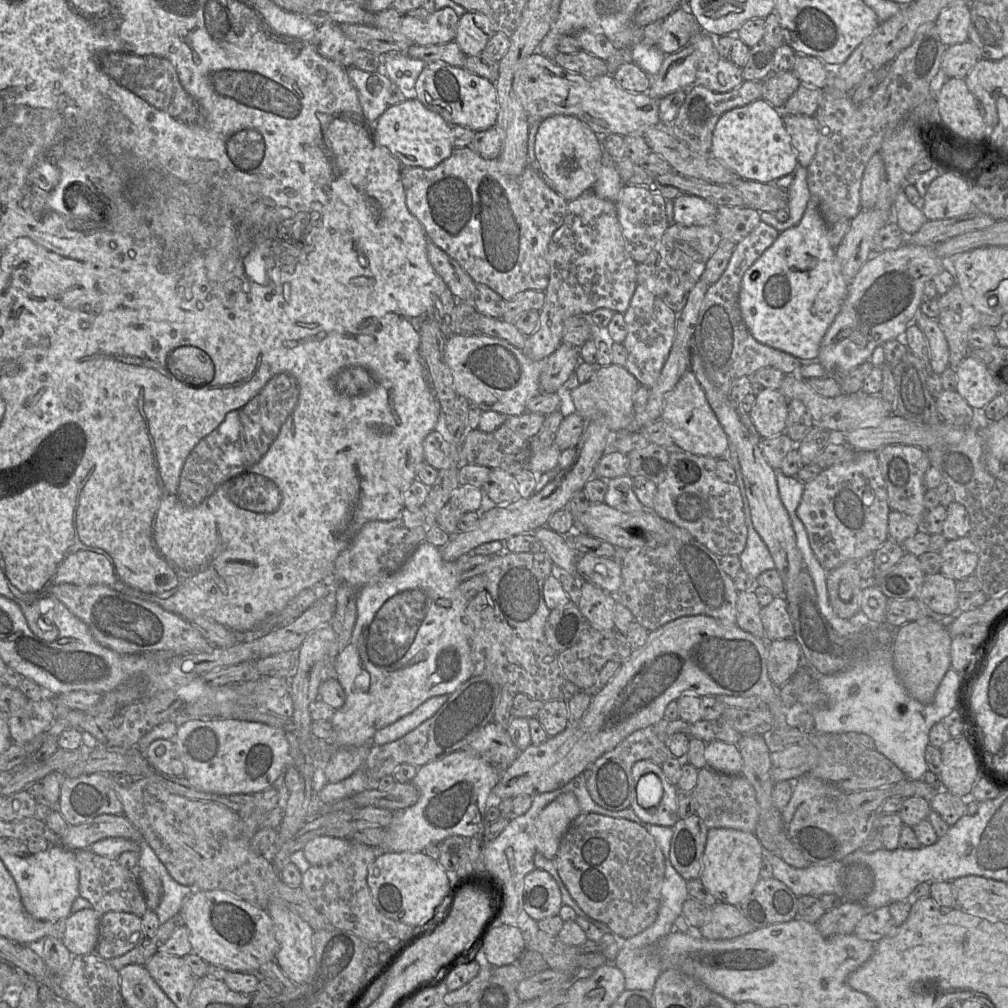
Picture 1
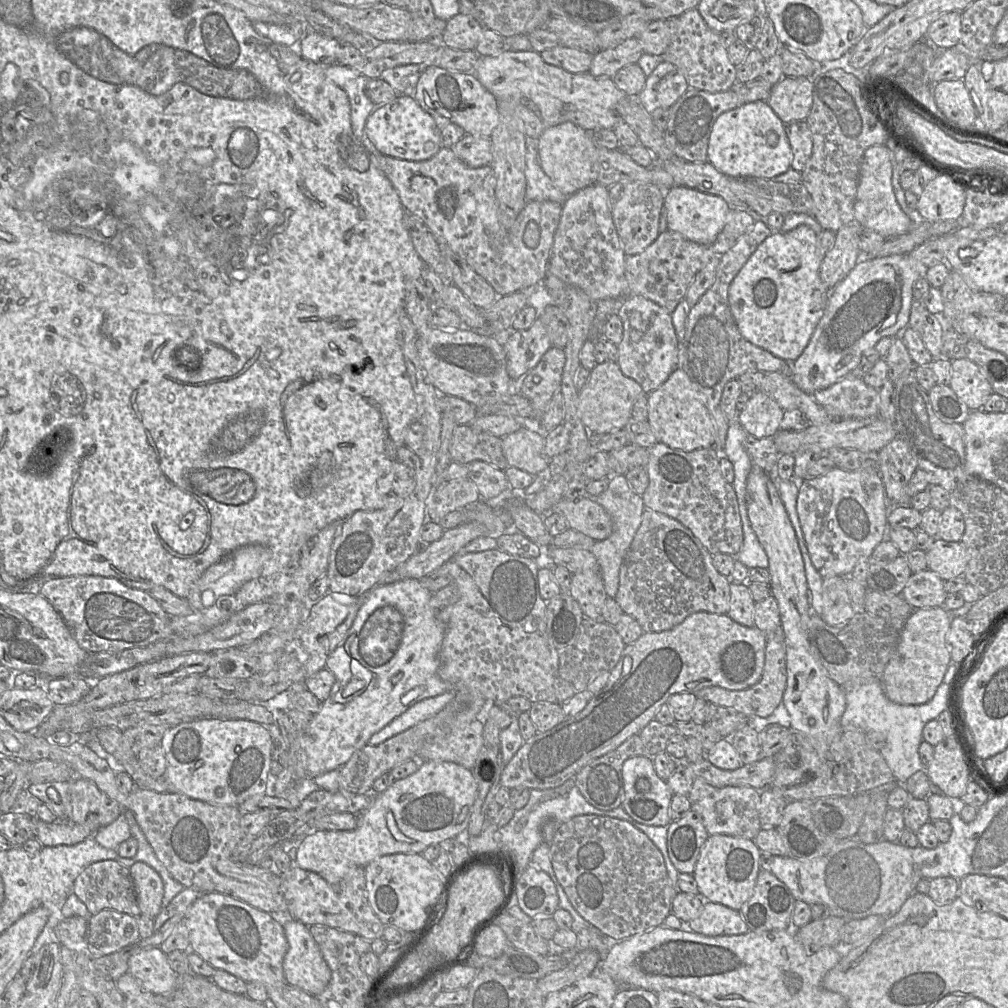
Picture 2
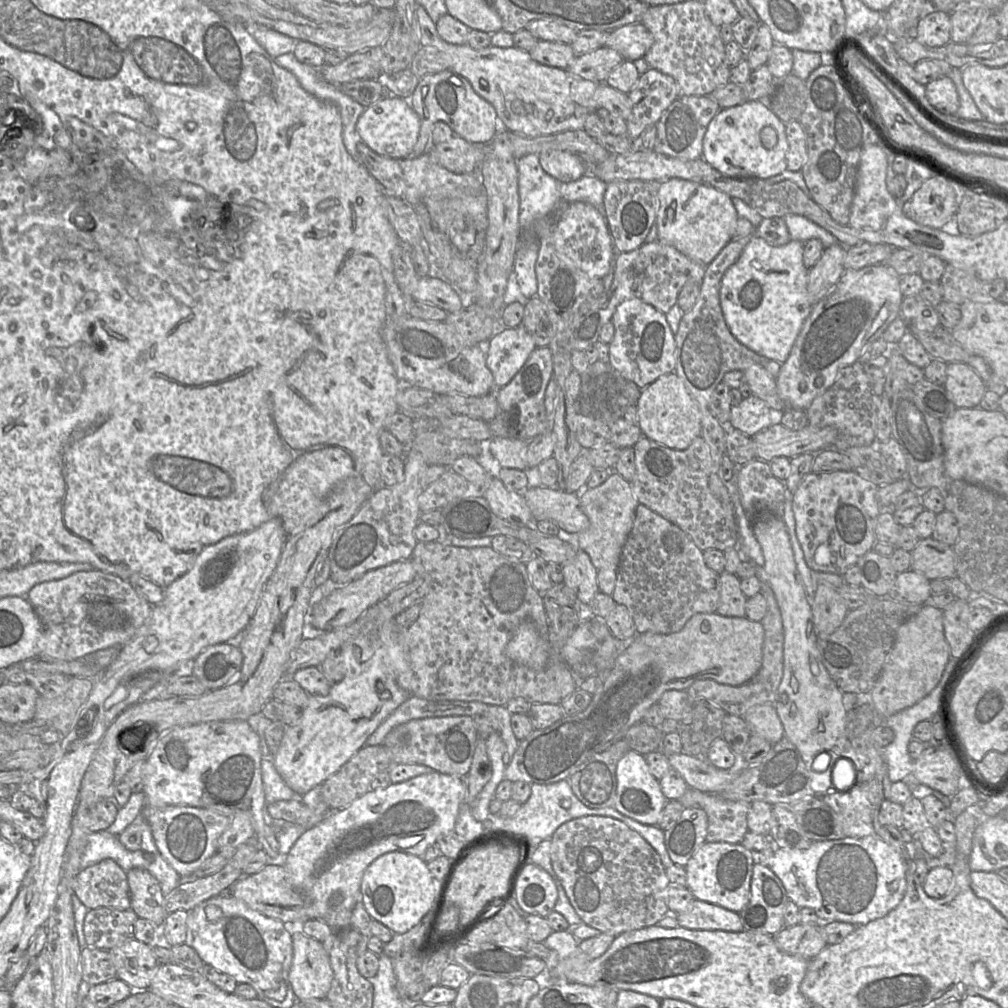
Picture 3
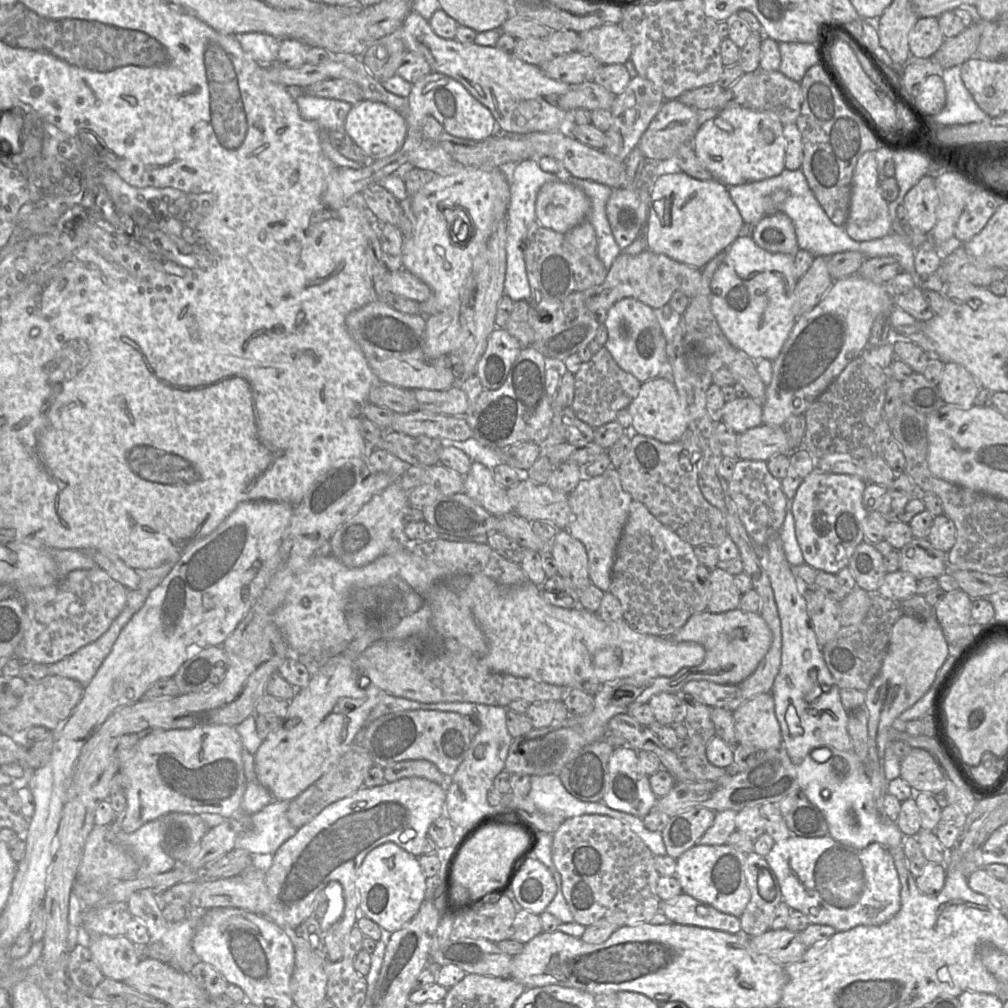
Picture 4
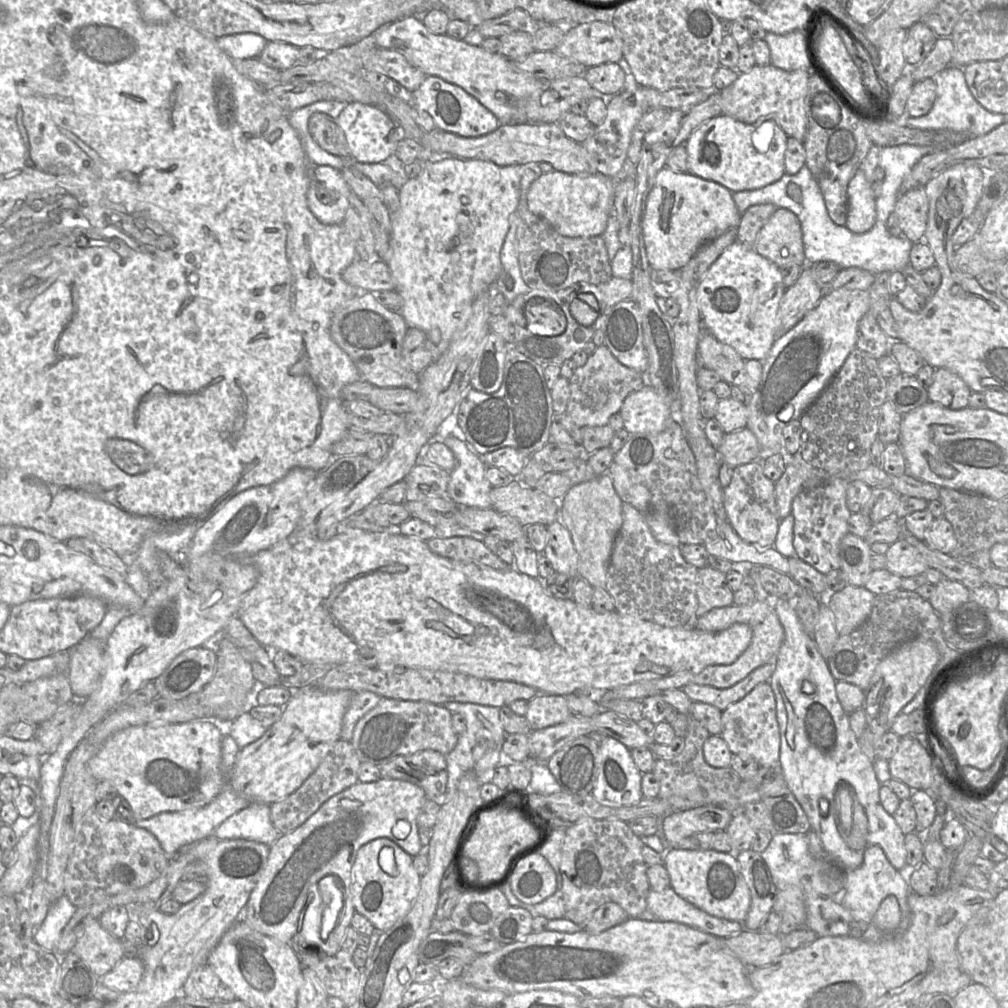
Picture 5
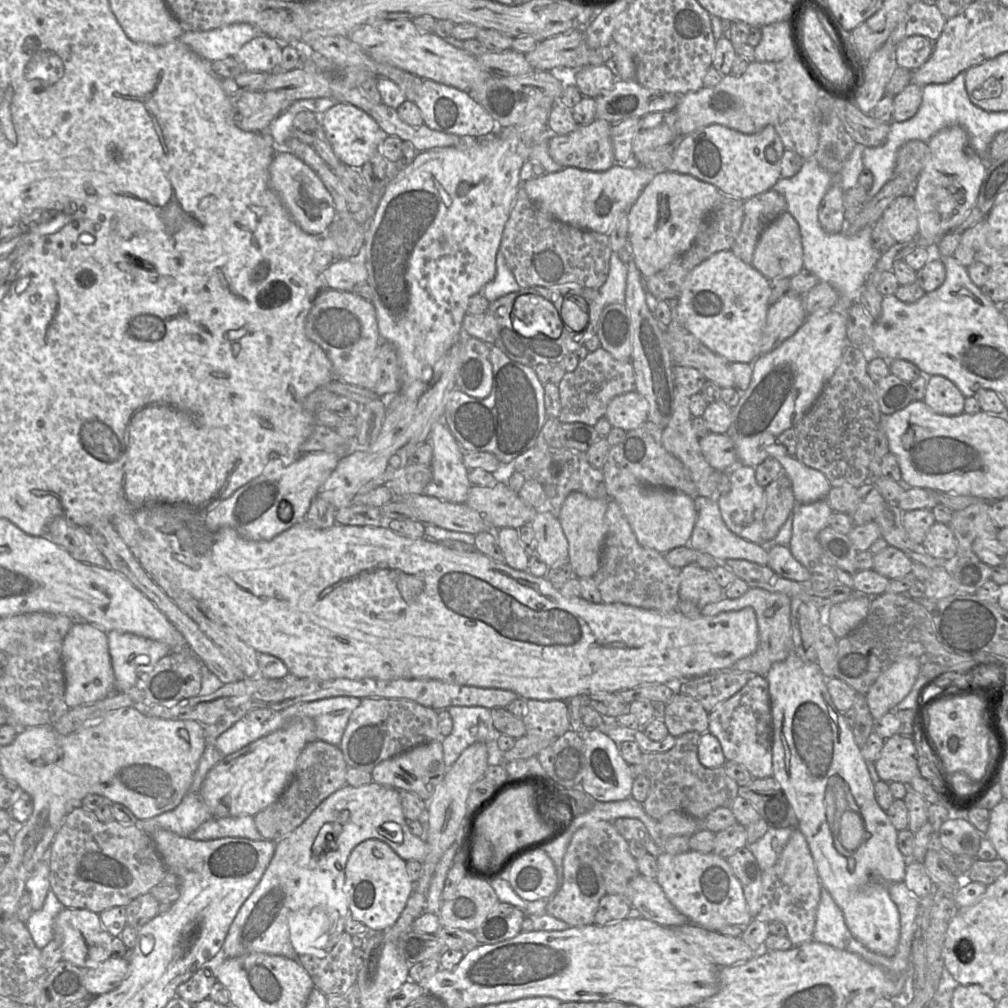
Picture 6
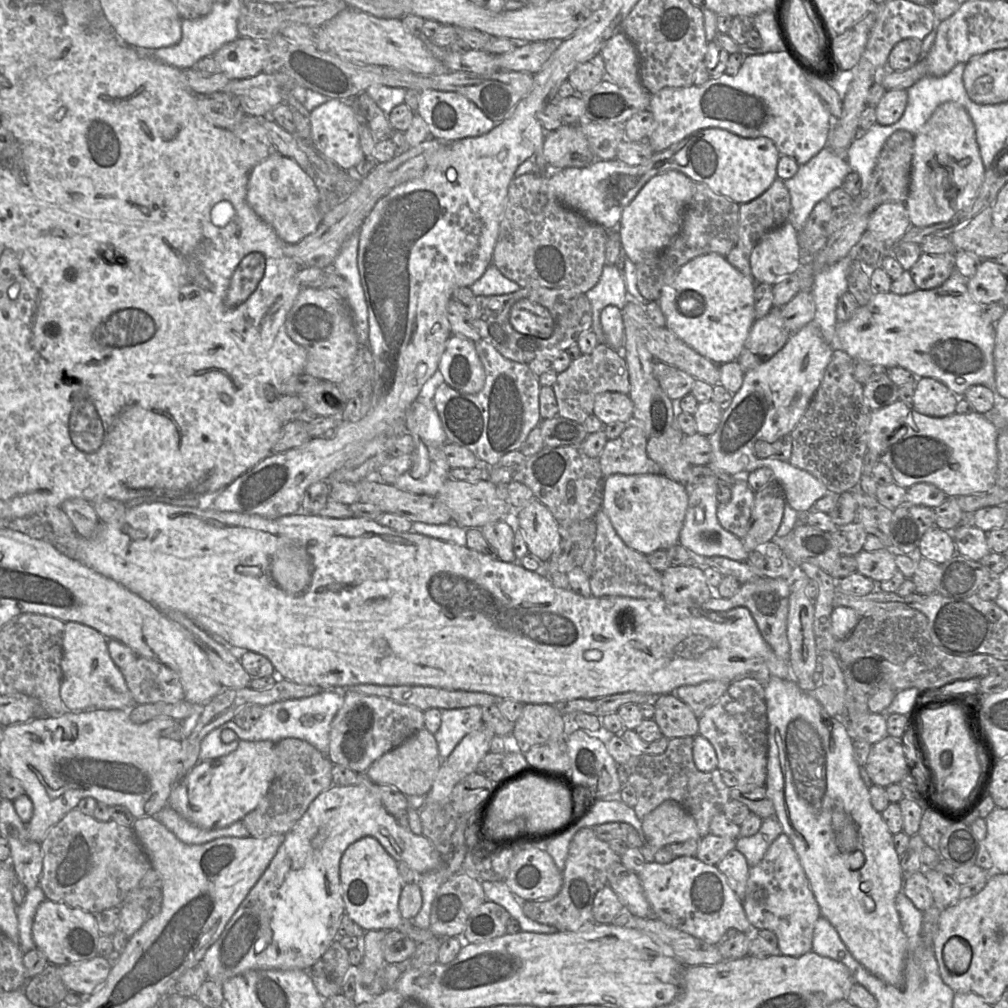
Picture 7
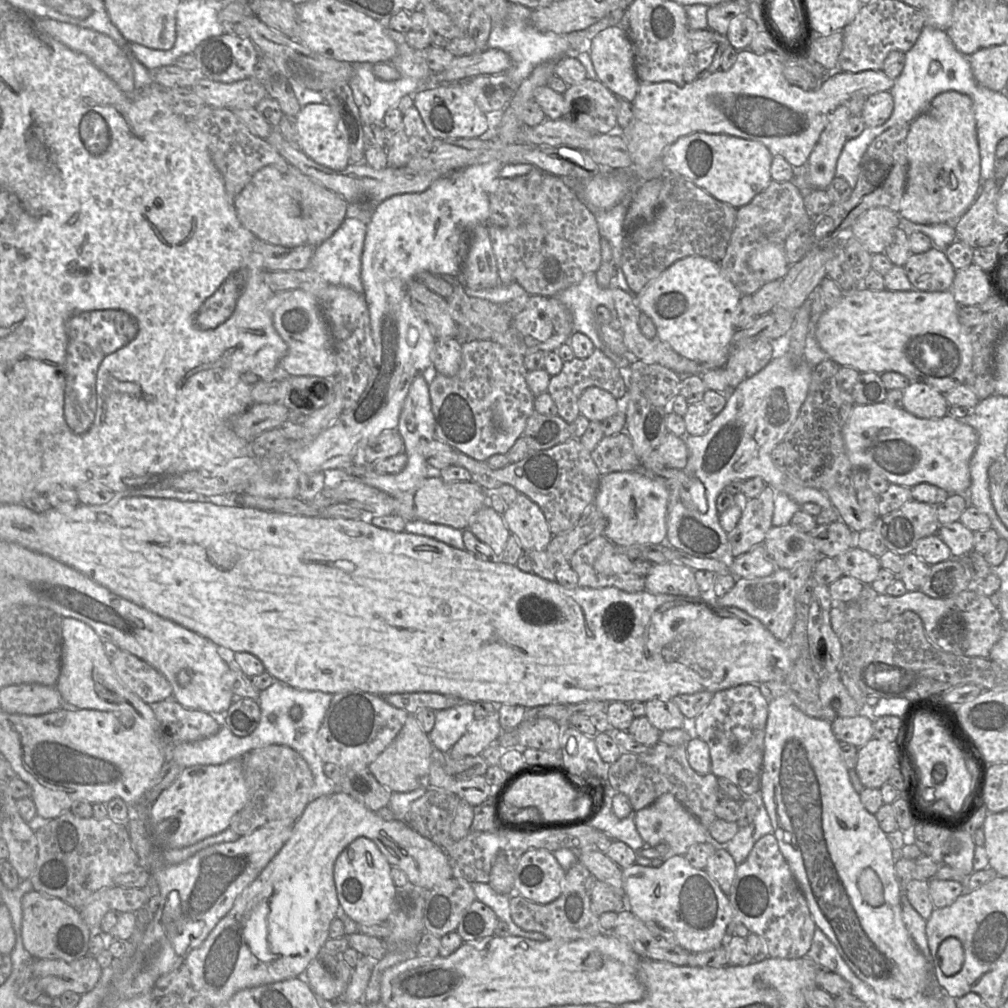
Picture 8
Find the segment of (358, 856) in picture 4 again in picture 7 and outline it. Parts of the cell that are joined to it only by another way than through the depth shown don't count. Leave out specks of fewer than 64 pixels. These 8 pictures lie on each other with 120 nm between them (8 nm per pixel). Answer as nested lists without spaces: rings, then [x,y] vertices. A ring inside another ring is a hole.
[[[332,785],[314,799],[295,827],[285,835],[268,868],[241,902],[219,938],[206,951],[198,965],[203,966],[207,980],[222,984],[249,970],[310,971],[338,938],[337,931],[345,914],[340,881],[342,855],[351,844],[366,836],[376,838],[397,862],[406,863],[417,874],[433,871],[442,864],[442,856],[432,842],[422,834],[416,835],[401,827],[366,787]],[[317,834],[324,835],[324,842],[316,848],[312,840]]]

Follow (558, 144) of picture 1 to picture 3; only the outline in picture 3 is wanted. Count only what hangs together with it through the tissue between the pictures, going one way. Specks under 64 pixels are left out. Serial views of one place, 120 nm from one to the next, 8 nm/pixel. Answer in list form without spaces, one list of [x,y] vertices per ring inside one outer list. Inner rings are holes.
[[[549,150],[538,155],[542,169],[559,181],[572,182],[588,173],[585,162],[570,152]]]

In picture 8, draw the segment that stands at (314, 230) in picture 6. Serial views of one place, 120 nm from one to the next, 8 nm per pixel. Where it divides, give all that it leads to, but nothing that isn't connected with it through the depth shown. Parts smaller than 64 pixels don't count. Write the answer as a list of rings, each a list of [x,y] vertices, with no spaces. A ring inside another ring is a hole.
[[[265,166],[253,175],[235,197],[234,207],[240,223],[259,240],[284,247],[297,247],[307,243],[300,201],[300,193],[289,179],[276,168]]]

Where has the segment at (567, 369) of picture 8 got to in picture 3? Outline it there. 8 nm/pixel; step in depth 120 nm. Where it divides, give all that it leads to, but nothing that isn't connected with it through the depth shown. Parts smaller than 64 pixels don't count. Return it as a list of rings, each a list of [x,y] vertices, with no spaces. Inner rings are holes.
[[[596,361],[589,364],[588,369],[581,374],[581,390],[578,397],[578,412],[582,415],[613,424],[623,417],[625,410],[636,405],[641,389],[634,382],[624,378],[610,364],[610,362]]]

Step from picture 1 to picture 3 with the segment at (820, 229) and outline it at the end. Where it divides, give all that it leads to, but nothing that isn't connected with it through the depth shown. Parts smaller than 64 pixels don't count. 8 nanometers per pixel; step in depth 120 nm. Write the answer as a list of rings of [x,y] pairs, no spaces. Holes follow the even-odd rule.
[[[752,235],[739,259],[721,280],[720,304],[734,337],[762,357],[785,362],[815,304],[808,291],[809,269],[804,265],[804,242],[791,239],[782,246],[772,246]]]

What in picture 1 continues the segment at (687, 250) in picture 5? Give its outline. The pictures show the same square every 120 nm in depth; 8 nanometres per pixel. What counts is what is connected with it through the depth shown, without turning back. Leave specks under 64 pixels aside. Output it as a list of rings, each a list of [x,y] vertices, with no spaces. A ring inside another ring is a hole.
[[[681,195],[673,200],[674,223],[683,226],[707,225],[717,215],[715,204],[695,195]]]

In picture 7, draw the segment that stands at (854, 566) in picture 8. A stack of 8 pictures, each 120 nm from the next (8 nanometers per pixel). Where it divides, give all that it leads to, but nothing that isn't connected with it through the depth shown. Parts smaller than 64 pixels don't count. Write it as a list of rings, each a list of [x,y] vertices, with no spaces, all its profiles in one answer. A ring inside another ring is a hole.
[[[888,548],[871,552],[863,549],[854,557],[857,562],[857,572],[875,582],[890,580],[898,570],[895,555]]]

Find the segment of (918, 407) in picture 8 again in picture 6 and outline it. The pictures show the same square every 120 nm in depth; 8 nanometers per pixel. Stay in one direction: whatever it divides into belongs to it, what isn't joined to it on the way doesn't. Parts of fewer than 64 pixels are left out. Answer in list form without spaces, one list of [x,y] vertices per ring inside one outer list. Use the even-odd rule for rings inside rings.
[[[941,375],[928,377],[923,401],[934,412],[955,416],[964,412],[965,396],[948,378]]]

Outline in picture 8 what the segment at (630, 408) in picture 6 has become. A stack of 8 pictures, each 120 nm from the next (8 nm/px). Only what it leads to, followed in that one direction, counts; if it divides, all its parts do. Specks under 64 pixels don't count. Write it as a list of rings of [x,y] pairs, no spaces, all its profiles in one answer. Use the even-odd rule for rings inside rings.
[[[588,387],[578,400],[580,414],[589,421],[602,422],[620,412],[618,400],[608,391],[599,387]]]

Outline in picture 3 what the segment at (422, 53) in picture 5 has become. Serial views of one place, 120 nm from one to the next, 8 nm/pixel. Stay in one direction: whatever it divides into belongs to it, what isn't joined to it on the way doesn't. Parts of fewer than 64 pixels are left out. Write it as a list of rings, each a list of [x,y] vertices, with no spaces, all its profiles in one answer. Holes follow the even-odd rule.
[[[417,4],[416,16],[422,47],[434,47],[440,51],[448,64],[448,70],[466,78],[475,92],[493,105],[499,118],[500,129],[534,138],[568,130],[581,130],[588,115],[596,113],[598,107],[594,93],[598,86],[597,83],[577,77],[565,69],[542,65],[533,60],[528,52],[516,47],[489,46],[483,49],[473,49],[467,44],[447,43],[438,35],[435,23],[423,6]]]

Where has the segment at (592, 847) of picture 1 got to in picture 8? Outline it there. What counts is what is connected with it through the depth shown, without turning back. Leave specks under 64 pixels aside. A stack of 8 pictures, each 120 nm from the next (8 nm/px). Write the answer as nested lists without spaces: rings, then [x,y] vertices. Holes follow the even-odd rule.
[[[577,861],[566,873],[561,895],[548,904],[537,904],[519,894],[510,896],[510,913],[513,922],[525,931],[540,932],[553,940],[575,941],[593,938],[601,933],[597,915],[591,910],[591,894],[595,878]]]

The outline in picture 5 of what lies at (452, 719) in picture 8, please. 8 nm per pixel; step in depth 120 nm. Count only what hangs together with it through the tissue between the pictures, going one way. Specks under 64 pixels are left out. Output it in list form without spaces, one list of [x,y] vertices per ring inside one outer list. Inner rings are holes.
[[[450,702],[438,705],[451,713],[460,714],[466,721],[466,730],[458,736],[455,748],[445,756],[447,764],[446,802],[451,799],[458,788],[460,779],[467,772],[474,772],[479,784],[489,782],[489,776],[498,767],[500,753],[506,738],[506,733],[499,719],[498,707],[474,703]]]

